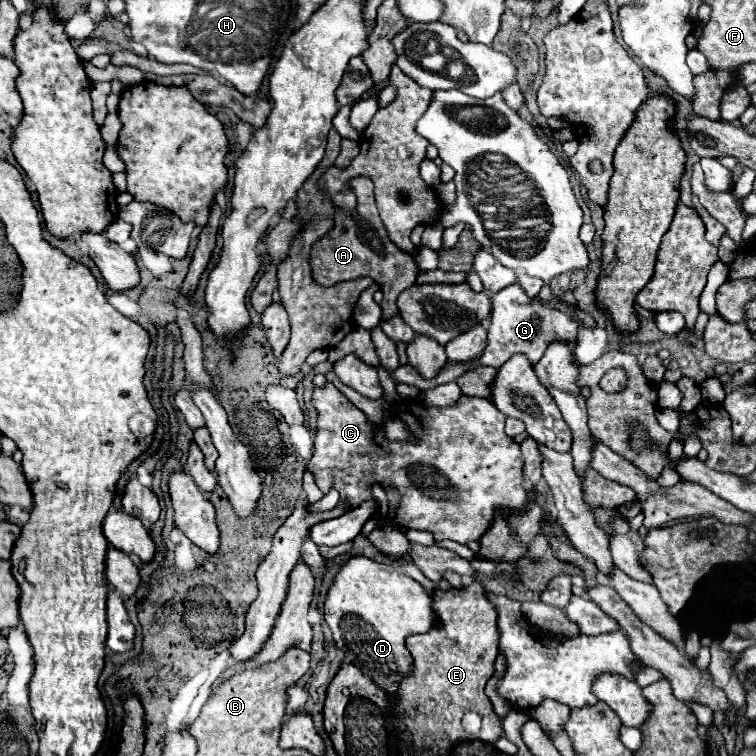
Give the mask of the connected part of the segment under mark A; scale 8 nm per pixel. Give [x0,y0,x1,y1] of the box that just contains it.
[310,176,418,318]

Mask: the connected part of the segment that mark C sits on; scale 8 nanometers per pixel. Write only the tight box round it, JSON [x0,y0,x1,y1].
[306,380,526,544]

